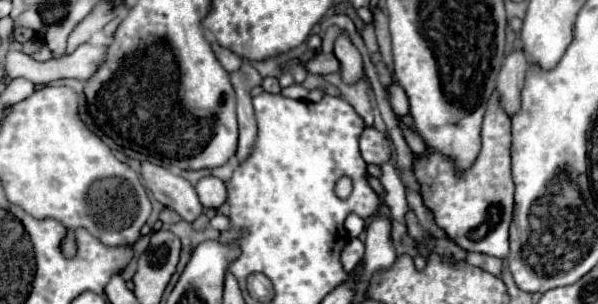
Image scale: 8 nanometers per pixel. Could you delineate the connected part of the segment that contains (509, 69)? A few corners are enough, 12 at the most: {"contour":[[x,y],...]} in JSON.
{"contour":[[513,50],[499,72],[501,110],[519,112],[527,58]]}

